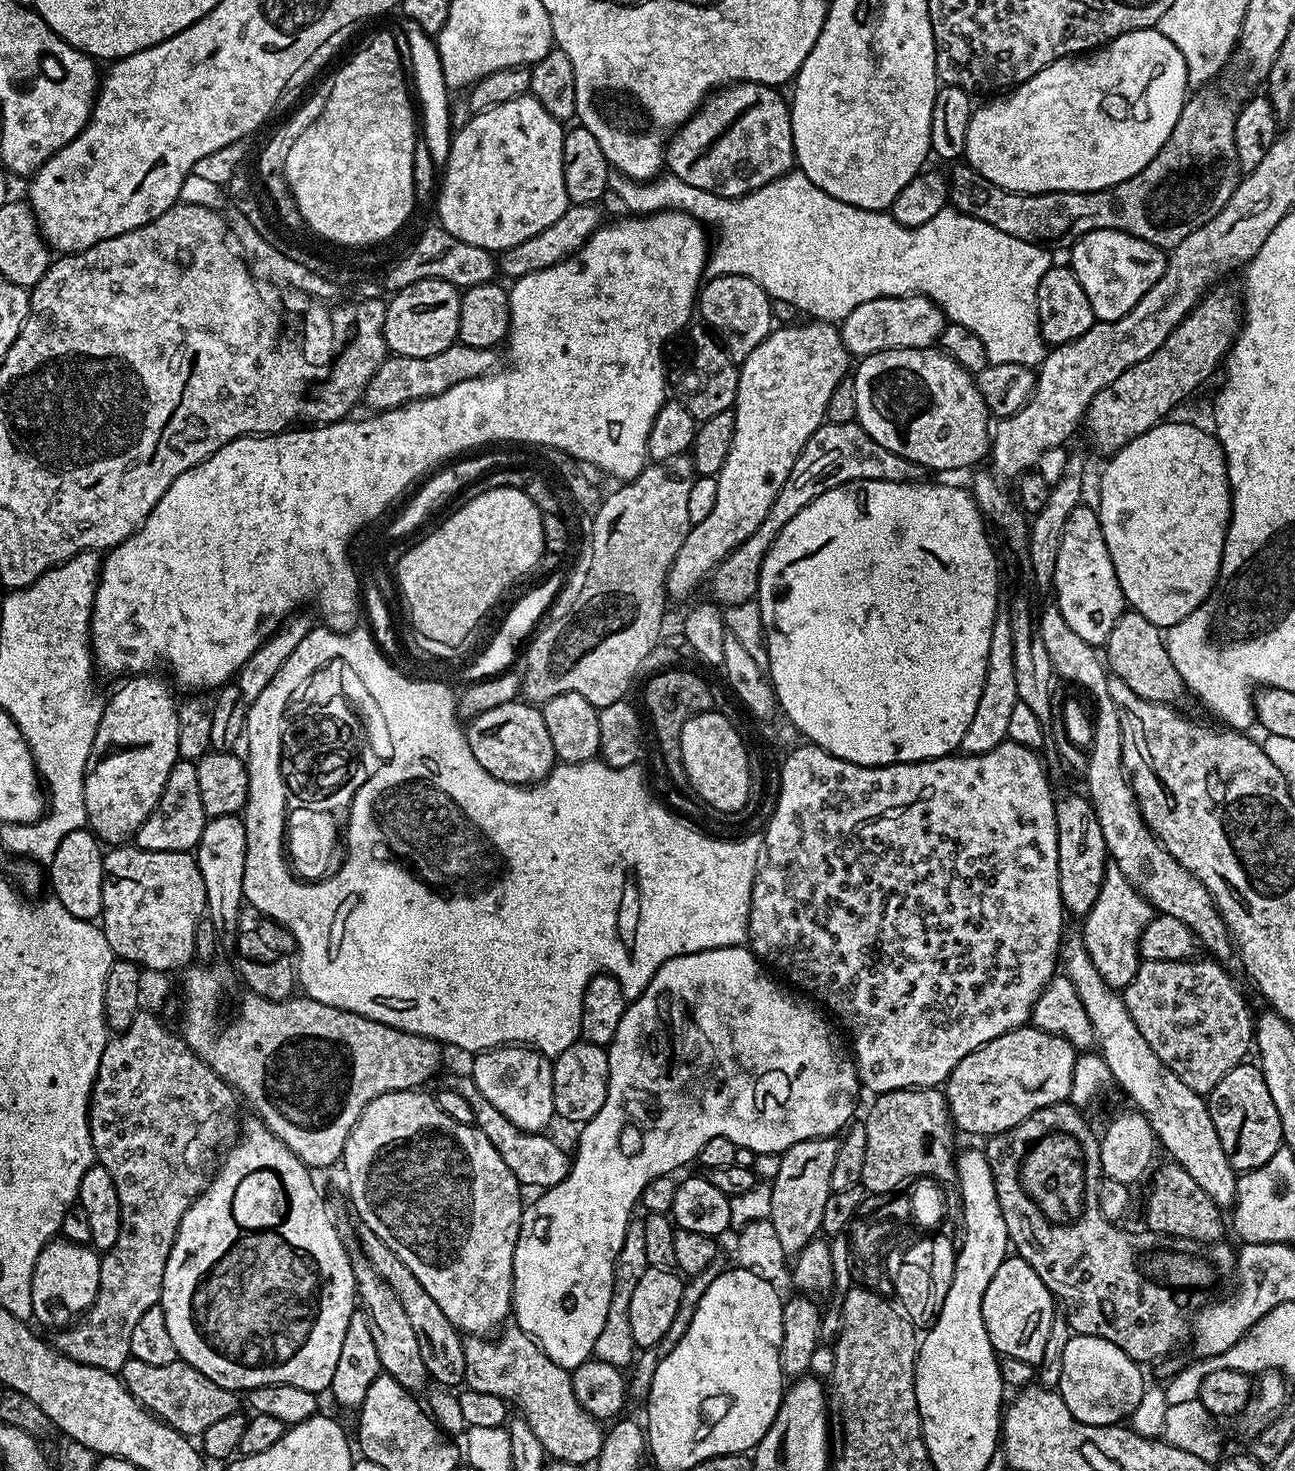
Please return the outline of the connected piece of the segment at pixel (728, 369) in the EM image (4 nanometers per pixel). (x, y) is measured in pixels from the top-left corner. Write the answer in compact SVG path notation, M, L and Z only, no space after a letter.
M696 322L683 329L667 349L667 387L674 399L690 410L697 422L714 418L714 414L722 414L735 405L739 377L737 361L728 355L721 341L703 323Z

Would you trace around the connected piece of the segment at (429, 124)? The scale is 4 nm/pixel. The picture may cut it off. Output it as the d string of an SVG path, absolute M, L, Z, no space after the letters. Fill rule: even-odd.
M403 19L401 21L402 30L406 36L406 54L408 54L408 64L415 97L418 101L420 111L420 128L422 138L430 150L432 160L435 165L443 167L449 156L451 148L452 127L450 124L450 109L452 105L450 90L445 84L445 75L442 74L442 64L440 55L437 52L435 41L418 28L414 22ZM421 108L421 109L420 109Z

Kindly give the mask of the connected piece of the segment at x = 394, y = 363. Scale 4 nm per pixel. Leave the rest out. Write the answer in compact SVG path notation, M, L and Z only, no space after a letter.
M457 342L442 350L442 354L434 354L430 358L389 355L366 386L363 407L379 414L391 408L402 408L415 400L437 396L458 382L488 375L497 367L496 354L491 348L475 348Z

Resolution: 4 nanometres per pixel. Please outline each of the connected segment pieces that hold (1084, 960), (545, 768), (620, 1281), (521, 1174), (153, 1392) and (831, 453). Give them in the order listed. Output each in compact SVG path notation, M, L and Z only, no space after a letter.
M1069 935L1063 941L1060 950L1059 959L1062 961L1062 972L1074 986L1090 1018L1092 1029L1096 1034L1098 1052L1104 1057L1115 1086L1117 1084L1136 1103L1133 1104L1135 1111L1141 1112L1148 1119L1159 1147L1163 1151L1165 1148L1172 1155L1169 1157L1175 1163L1180 1164L1182 1170L1186 1170L1186 1174L1190 1174L1190 1178L1194 1178L1194 1182L1198 1182L1202 1190L1206 1190L1206 1194L1210 1194L1210 1198L1219 1208L1231 1209L1236 1203L1238 1174L1230 1166L1230 1158L1226 1158L1226 1150L1222 1150L1222 1142L1218 1142L1218 1130L1214 1130L1207 1099L1201 1093L1190 1090L1190 1086L1186 1086L1186 1082L1182 1082L1182 1078L1178 1078L1178 1074L1174 1074L1174 1070L1170 1070L1170 1066L1166 1066L1166 1062L1162 1062L1162 1058L1158 1058L1154 1050L1150 1050L1150 1042L1142 1038L1138 1026L1134 1026L1134 1018L1130 1018L1126 1010L1123 995L1117 989L1111 988L1102 978L1102 974L1098 974L1098 970L1094 970L1094 962L1090 960L1090 954L1086 950L1083 939L1079 935L1071 936Z
M519 699L506 702L506 706L494 706L482 714L471 717L467 721L466 731L470 742L470 750L474 750L474 758L478 758L482 770L494 774L494 778L498 778L507 784L527 786L537 783L543 780L557 763L554 742L550 742L550 734L546 730L543 711L539 707L521 702Z
M633 1218L626 1226L626 1238L622 1238L622 1250L618 1250L618 1258L614 1266L614 1286L610 1294L610 1311L606 1313L606 1326L602 1326L602 1334L598 1334L598 1342L594 1342L592 1356L602 1362L610 1362L610 1366L624 1370L633 1363L638 1349L634 1342L634 1334L630 1331L630 1297L638 1286L642 1274L646 1274L646 1230L643 1219Z
M471 1075L448 1076L442 1081L442 1084L443 1087L462 1094L462 1098L466 1098L466 1102L470 1102L470 1106L474 1109L476 1127L482 1130L482 1134L486 1134L486 1138L490 1138L490 1146L494 1146L494 1150L498 1150L502 1162L506 1162L510 1174L514 1174L514 1178L521 1186L525 1189L543 1190L558 1186L558 1182L562 1182L562 1178L566 1178L566 1174L572 1169L572 1156L569 1149L567 1152L562 1145L555 1144L548 1134L523 1132L518 1126L514 1126L514 1122L510 1122L510 1118L506 1118L506 1114L501 1114L492 1103L486 1102L482 1090L478 1090Z
M129 1358L122 1369L122 1379L130 1394L149 1412L160 1417L165 1424L189 1438L199 1438L214 1422L230 1418L238 1410L236 1396L231 1387L223 1388L210 1382L194 1366L177 1358L166 1366L150 1366Z
M856 422L851 424L823 423L806 442L798 462L794 462L794 470L790 470L790 478L778 490L778 498L774 498L774 506L766 514L762 526L746 538L732 551L726 559L716 568L710 577L712 584L713 601L721 605L741 604L753 599L756 587L760 584L760 571L762 562L770 550L770 546L778 538L778 534L810 502L814 502L816 496L826 494L826 490L834 490L843 484L849 484L855 480L881 480L882 482L906 482L915 481L922 469L916 464L907 461L899 454L891 450L883 449L878 442L870 438L866 430L860 428Z

